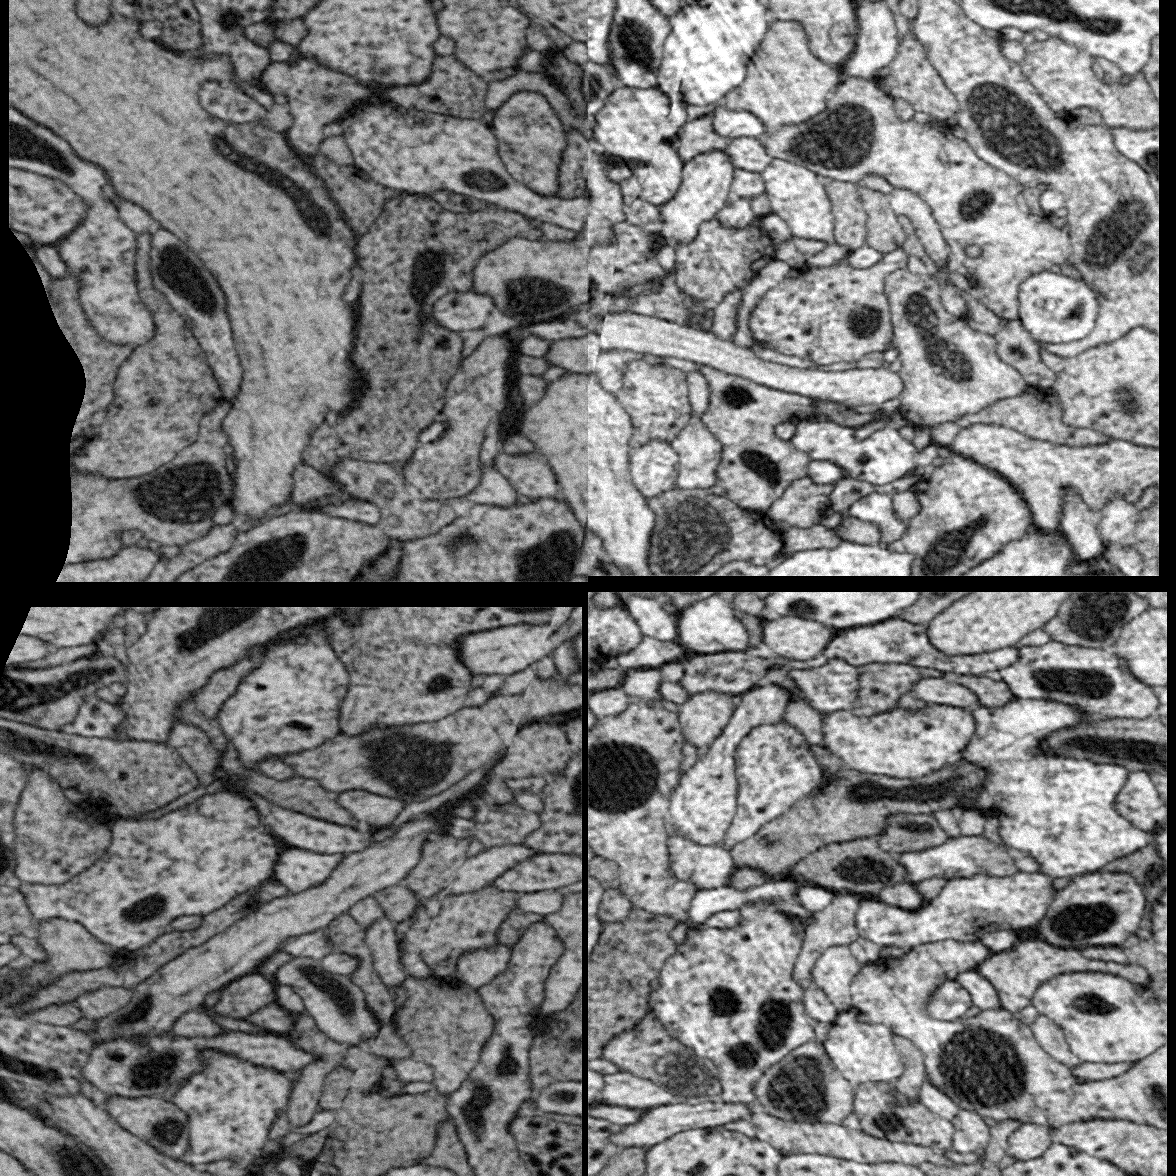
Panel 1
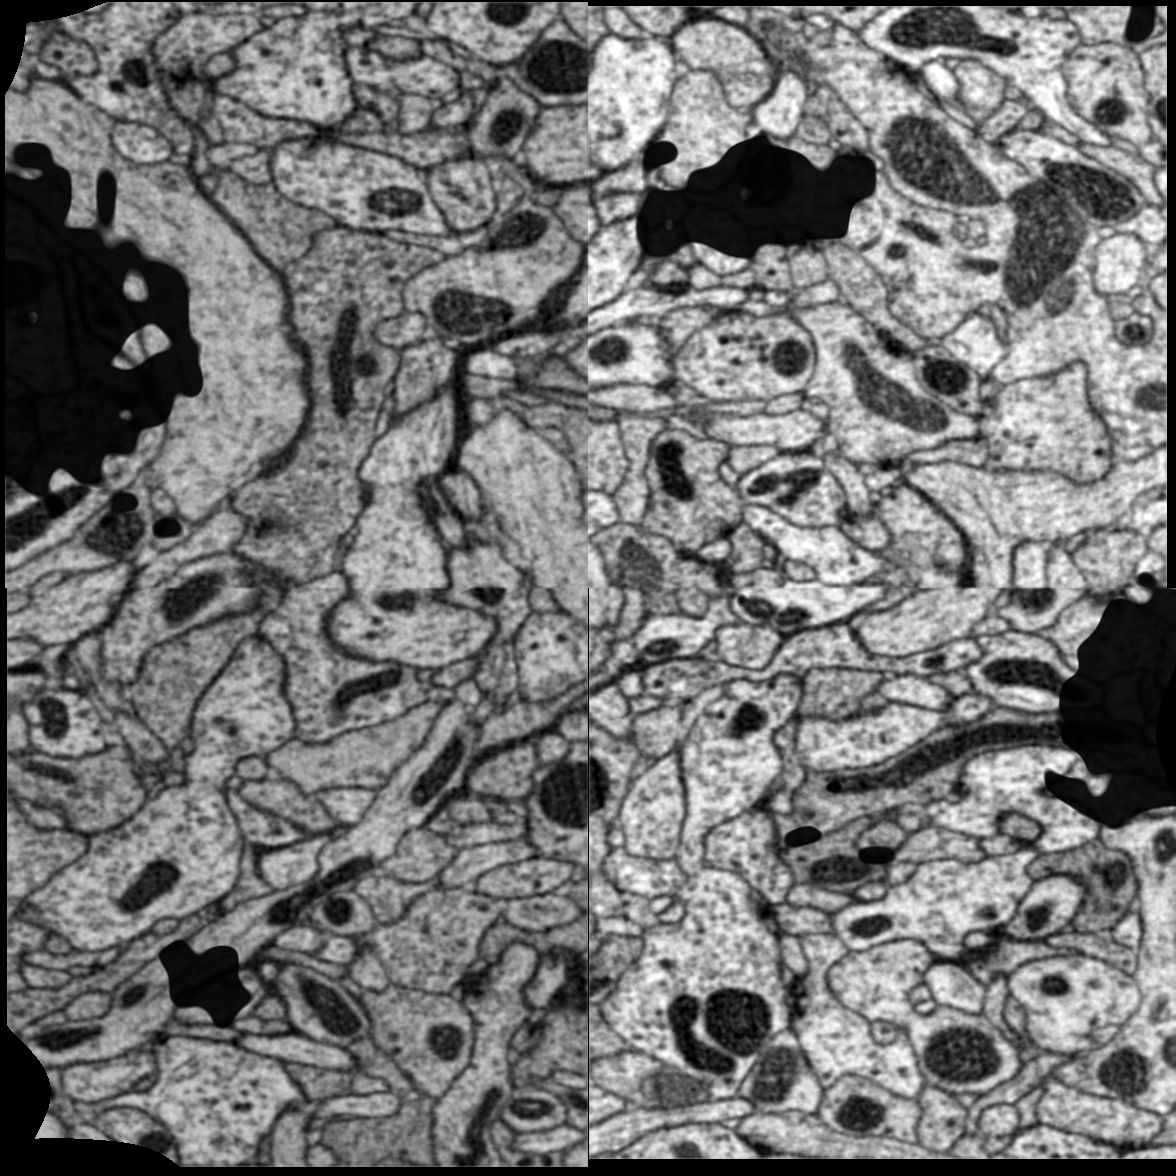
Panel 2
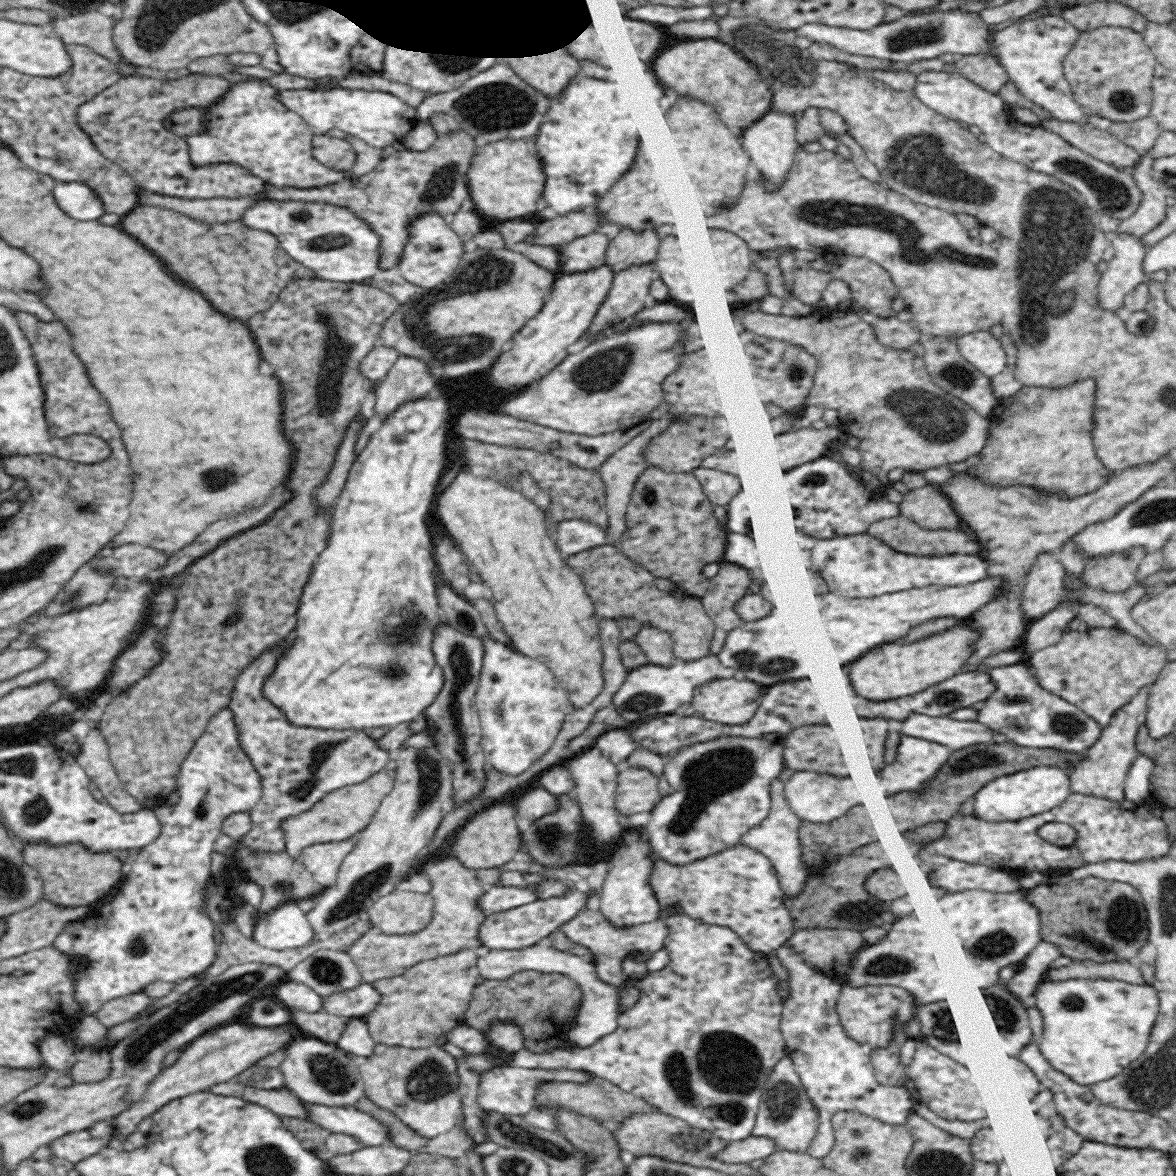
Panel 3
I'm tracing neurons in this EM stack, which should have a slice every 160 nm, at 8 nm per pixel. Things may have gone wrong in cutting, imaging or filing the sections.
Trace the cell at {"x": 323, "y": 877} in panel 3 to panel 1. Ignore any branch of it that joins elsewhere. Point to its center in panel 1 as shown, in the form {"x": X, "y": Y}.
{"x": 379, "y": 811}

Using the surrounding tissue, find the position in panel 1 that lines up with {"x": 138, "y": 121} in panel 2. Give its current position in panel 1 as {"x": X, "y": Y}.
{"x": 228, "y": 86}

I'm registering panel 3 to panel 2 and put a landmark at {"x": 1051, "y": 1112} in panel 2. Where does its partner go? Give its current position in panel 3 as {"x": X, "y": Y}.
{"x": 1081, "y": 1134}

